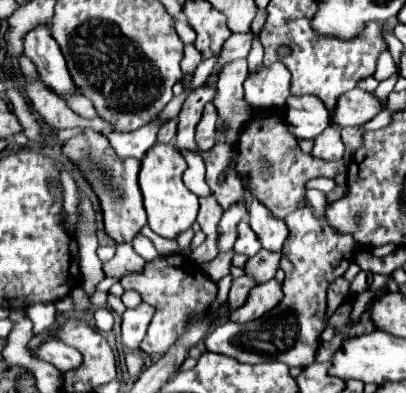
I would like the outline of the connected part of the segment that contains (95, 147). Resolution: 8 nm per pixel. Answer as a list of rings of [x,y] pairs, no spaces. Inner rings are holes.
[[[83,128],[81,134],[75,138],[67,140],[61,148],[63,156],[69,158],[83,178],[91,184],[95,196],[99,198],[99,206],[103,212],[103,224],[105,224],[105,234],[113,238],[117,244],[131,242],[141,228],[147,224],[147,214],[143,208],[143,196],[141,188],[137,182],[139,170],[141,170],[141,160],[137,158],[121,158],[109,144],[107,136],[93,128]]]

